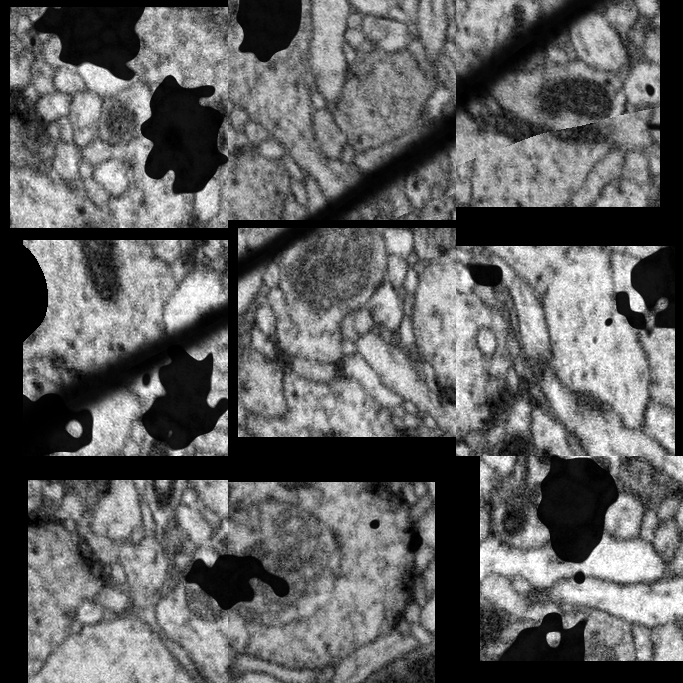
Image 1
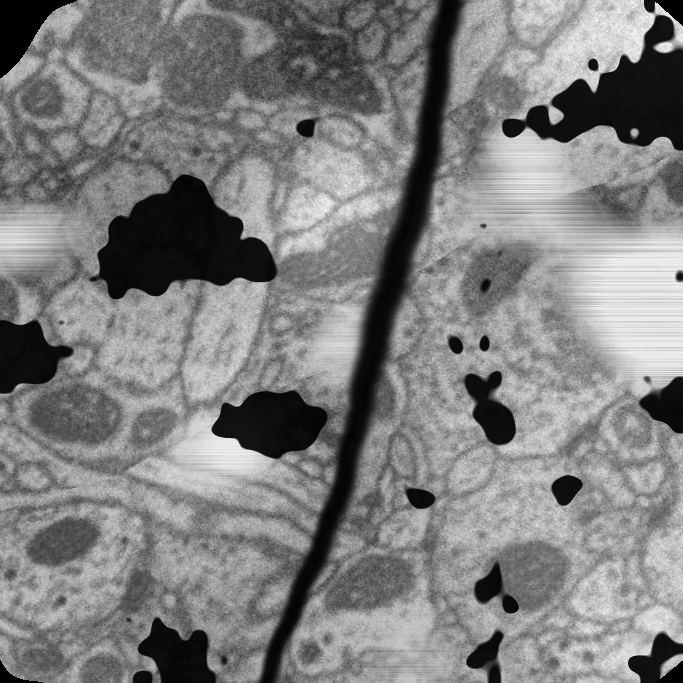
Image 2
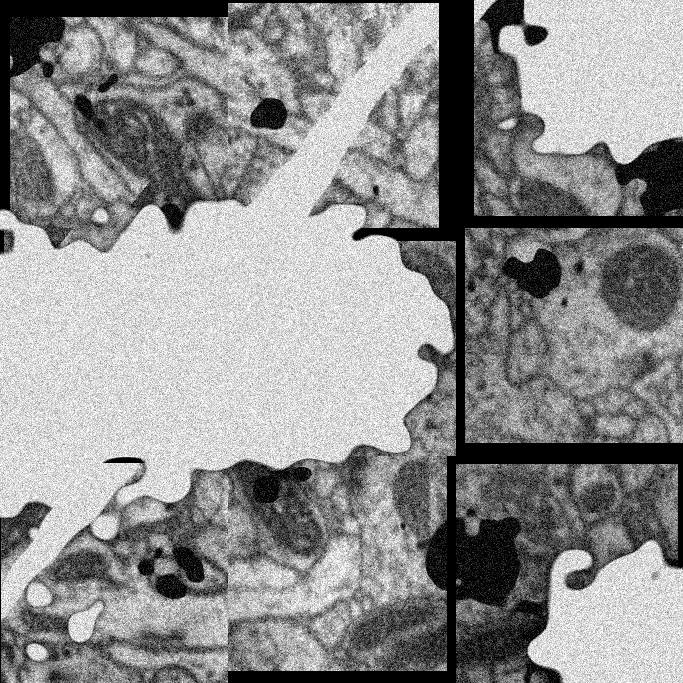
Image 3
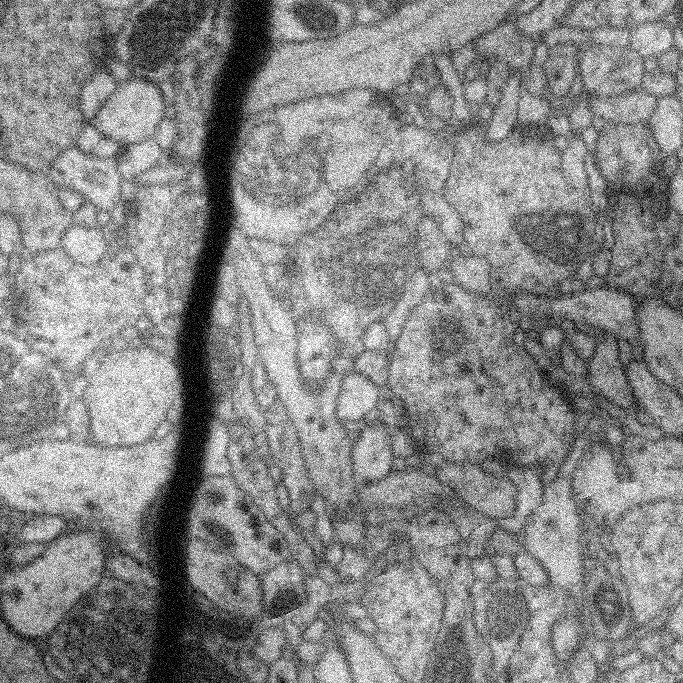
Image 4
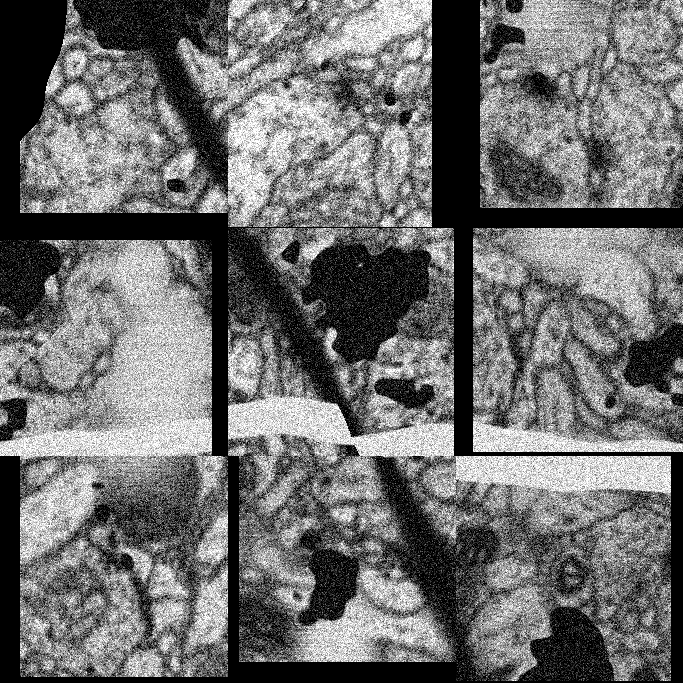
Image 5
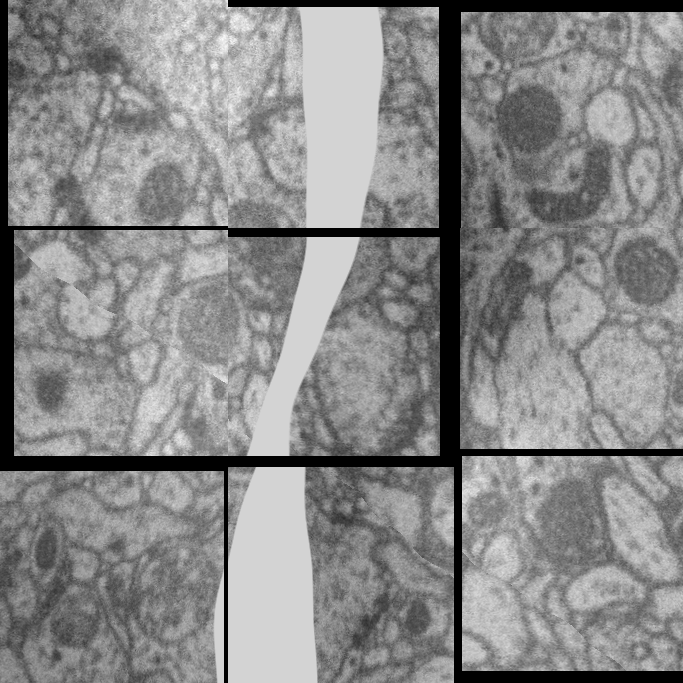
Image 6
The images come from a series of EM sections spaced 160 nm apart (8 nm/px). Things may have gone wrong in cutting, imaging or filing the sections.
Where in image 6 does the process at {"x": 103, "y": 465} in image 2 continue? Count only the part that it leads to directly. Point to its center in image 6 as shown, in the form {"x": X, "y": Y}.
{"x": 197, "y": 264}

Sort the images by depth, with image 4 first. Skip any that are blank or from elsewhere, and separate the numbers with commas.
4, 5, 6, 1, 3, 2

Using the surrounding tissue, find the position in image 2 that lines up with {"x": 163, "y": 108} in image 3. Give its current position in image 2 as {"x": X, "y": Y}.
{"x": 68, "y": 453}

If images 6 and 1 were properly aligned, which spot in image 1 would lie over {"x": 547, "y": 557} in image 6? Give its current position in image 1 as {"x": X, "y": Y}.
{"x": 652, "y": 525}

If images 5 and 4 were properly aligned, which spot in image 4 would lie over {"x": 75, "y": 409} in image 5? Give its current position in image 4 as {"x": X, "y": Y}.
{"x": 142, "y": 464}

